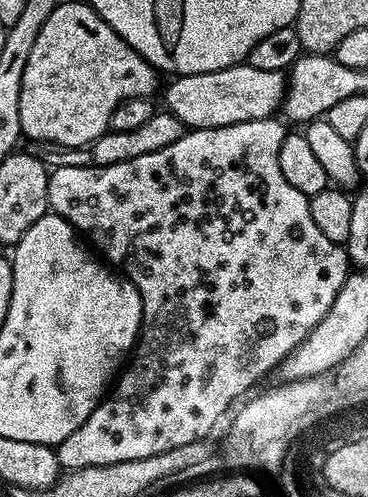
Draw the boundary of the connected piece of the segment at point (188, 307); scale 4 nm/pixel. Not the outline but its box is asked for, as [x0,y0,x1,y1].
[48,117,350,471]

